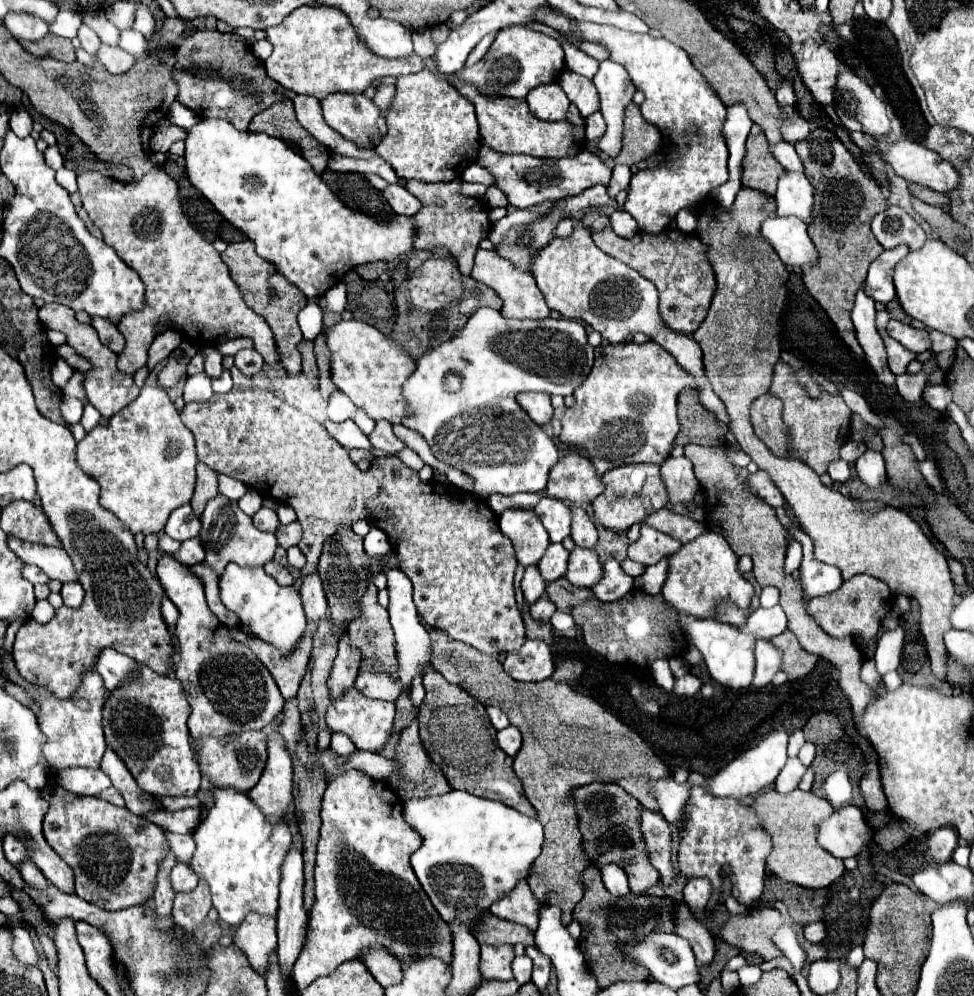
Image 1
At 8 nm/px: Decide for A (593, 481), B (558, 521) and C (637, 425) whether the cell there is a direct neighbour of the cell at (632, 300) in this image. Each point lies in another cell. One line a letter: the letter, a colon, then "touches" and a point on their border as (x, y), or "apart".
A: apart
B: apart
C: touches (675, 359)

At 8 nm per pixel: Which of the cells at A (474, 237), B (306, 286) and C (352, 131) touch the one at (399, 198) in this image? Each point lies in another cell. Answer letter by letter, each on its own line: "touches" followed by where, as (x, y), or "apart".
A: touches (415, 197)
B: touches (403, 214)
C: apart

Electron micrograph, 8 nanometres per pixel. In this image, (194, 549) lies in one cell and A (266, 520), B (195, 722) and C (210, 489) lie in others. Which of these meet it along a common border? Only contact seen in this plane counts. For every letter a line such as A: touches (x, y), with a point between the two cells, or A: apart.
A: apart
B: touches (180, 561)
C: apart

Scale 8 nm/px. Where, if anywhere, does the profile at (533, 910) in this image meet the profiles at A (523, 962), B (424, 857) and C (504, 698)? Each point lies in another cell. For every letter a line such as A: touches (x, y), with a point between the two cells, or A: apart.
A: apart
B: touches (508, 893)
C: touches (533, 894)

